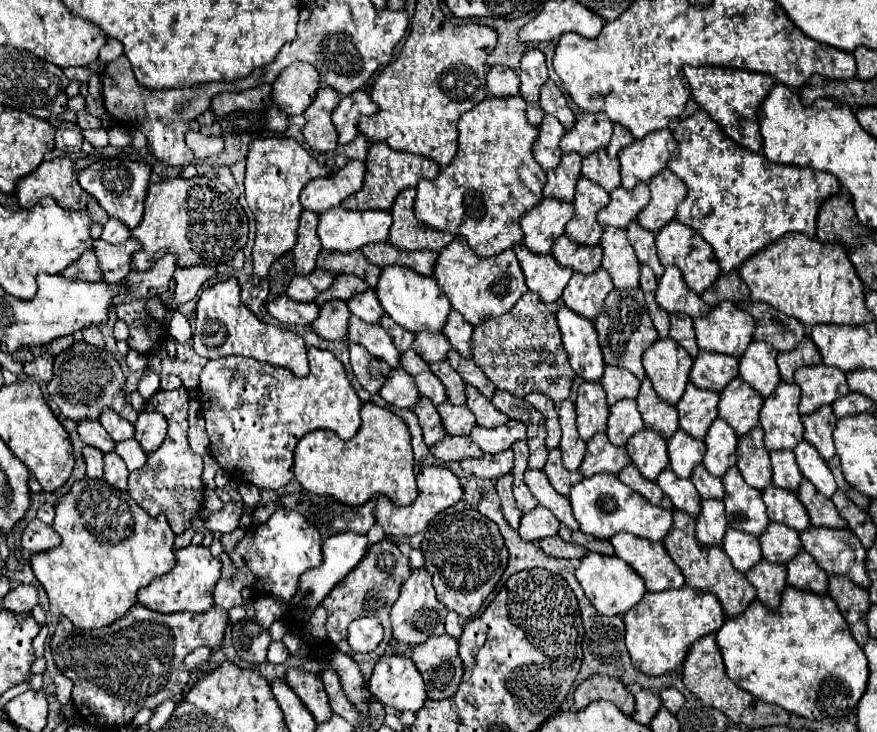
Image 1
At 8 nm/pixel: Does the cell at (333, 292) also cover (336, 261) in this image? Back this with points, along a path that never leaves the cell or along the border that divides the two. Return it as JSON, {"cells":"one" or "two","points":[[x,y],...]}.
{"cells":"two","points":[[334,275],[352,274],[358,276],[361,280],[364,280],[365,282],[367,282],[367,284],[369,284],[369,288]]}

